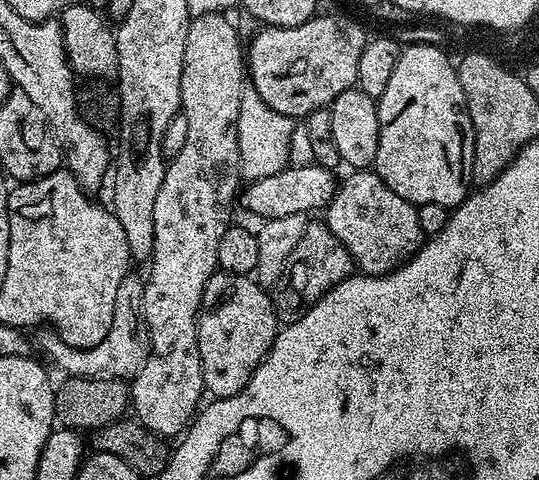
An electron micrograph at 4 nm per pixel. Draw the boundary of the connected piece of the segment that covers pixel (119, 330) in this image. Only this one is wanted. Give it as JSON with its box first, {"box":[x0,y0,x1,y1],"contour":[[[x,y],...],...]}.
{"box":[34,274,150,380],"contour":[[[128,274],[117,286],[117,302],[113,302],[113,326],[109,326],[109,334],[93,348],[79,349],[69,346],[54,331],[47,330],[43,340],[34,341],[34,349],[38,350],[57,369],[68,377],[93,377],[104,380],[127,380],[139,372],[150,351],[147,342],[147,324],[143,320],[143,286],[144,281]]]}

